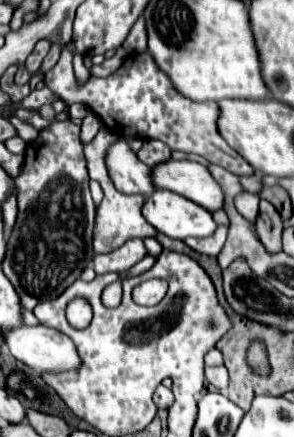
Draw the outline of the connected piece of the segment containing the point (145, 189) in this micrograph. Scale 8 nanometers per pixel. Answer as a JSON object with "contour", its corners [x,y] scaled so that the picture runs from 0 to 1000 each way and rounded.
{"contour":[[[398,316],[364,352],[357,375],[378,416],[418,444],[514,444],[527,426],[514,426],[514,384],[466,366],[466,352],[446,343],[432,316]]]}

